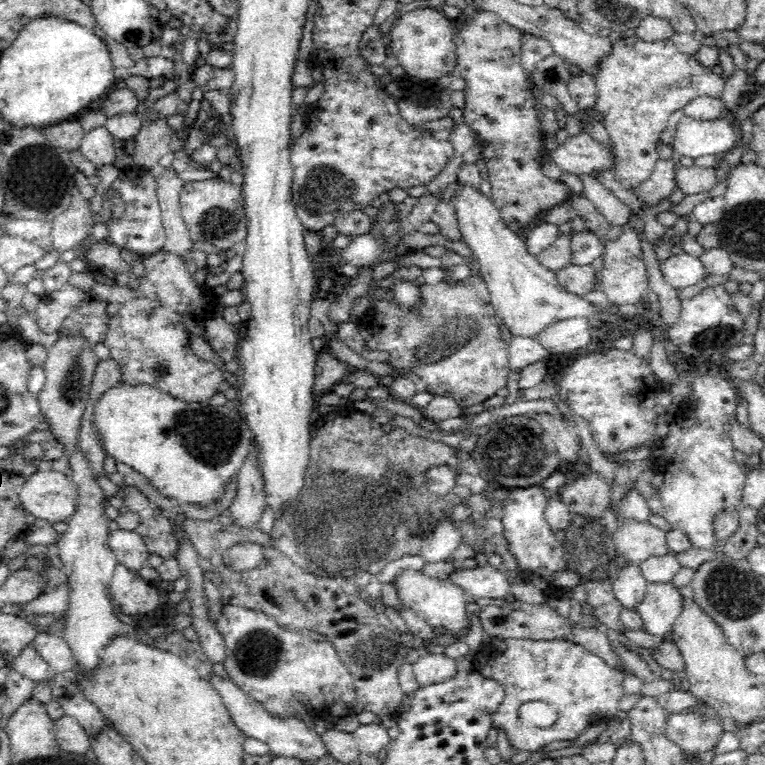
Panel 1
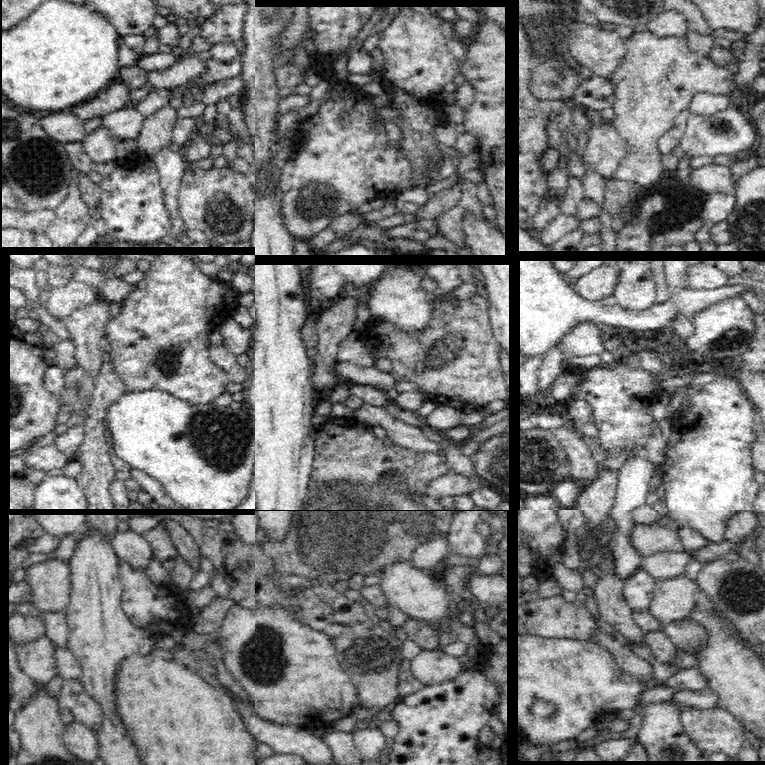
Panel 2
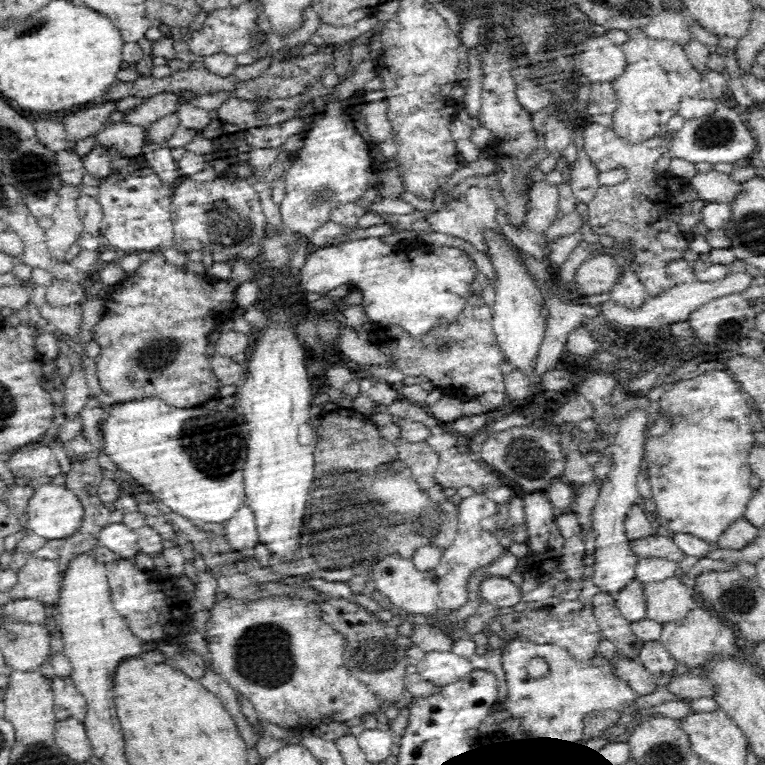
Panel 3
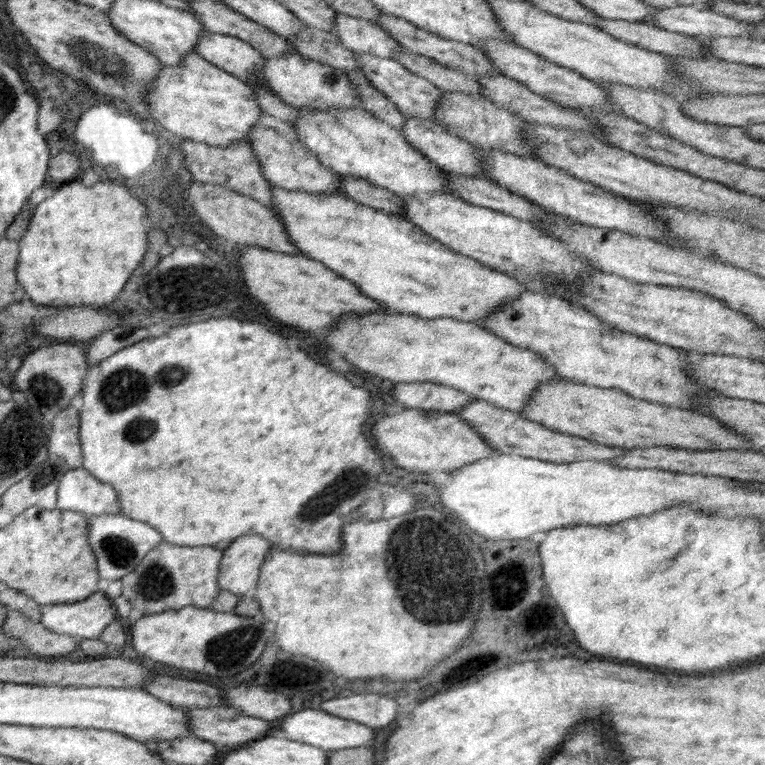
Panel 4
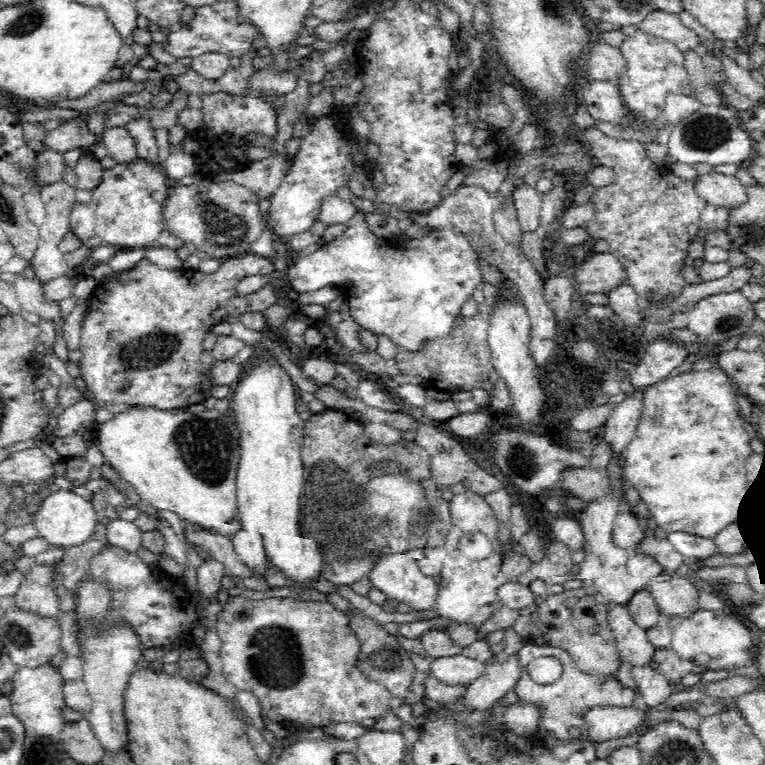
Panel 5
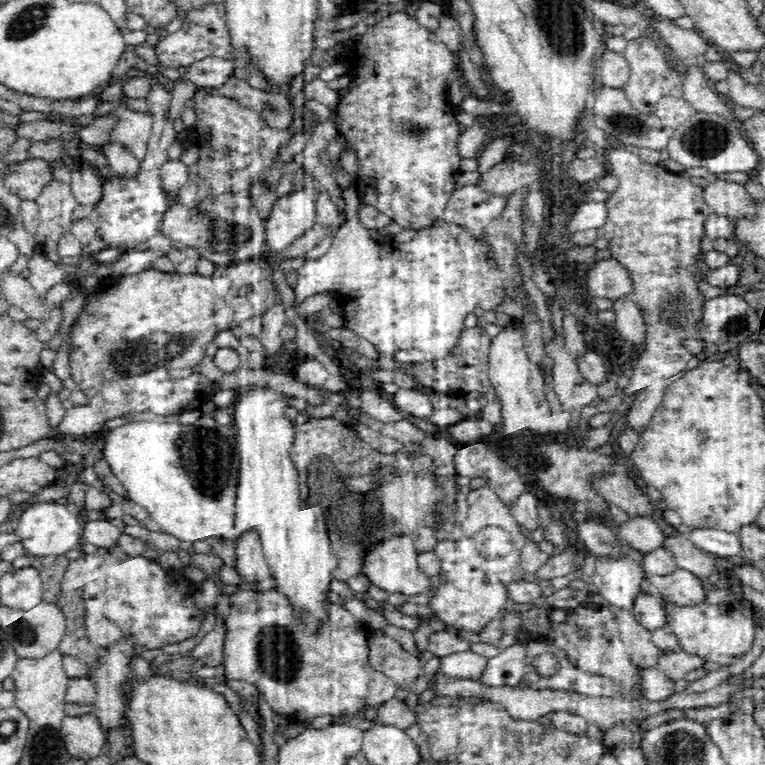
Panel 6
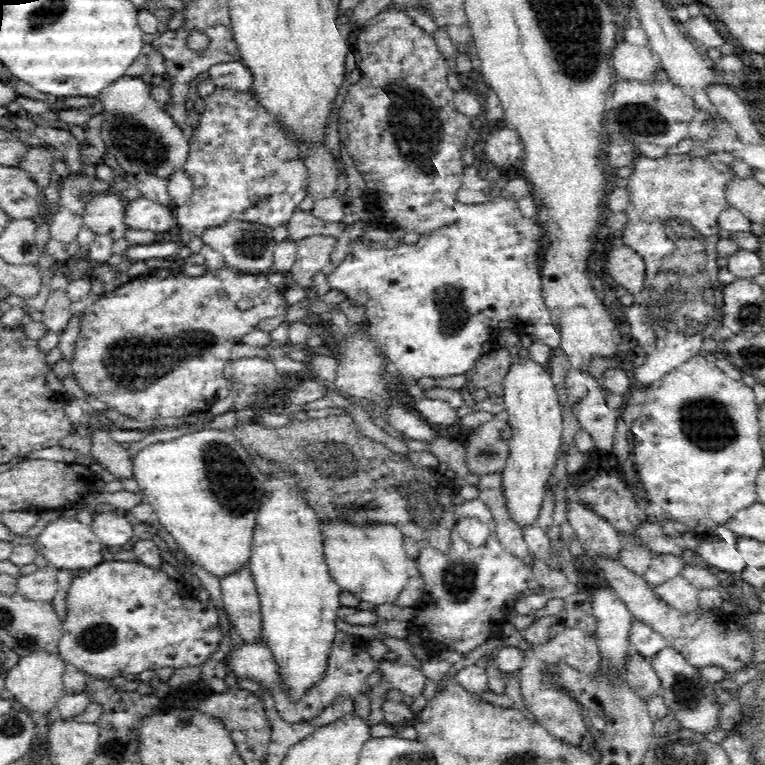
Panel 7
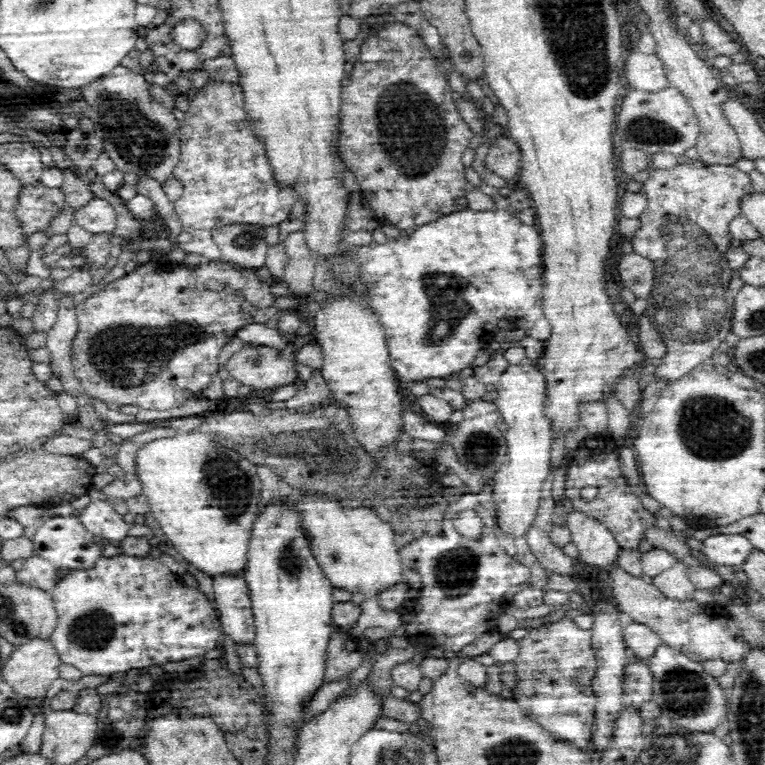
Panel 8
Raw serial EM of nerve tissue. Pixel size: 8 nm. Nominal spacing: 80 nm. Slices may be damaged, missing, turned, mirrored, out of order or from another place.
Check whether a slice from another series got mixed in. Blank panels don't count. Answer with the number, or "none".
4

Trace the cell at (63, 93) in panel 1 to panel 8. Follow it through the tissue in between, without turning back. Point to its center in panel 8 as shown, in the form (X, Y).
(61, 33)

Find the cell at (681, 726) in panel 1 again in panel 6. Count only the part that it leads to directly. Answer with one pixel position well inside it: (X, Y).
(743, 747)

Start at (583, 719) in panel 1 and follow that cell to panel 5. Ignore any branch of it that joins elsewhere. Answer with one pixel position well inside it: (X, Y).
(563, 705)

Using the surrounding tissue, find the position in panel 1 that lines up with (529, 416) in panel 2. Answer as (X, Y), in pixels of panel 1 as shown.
(520, 410)

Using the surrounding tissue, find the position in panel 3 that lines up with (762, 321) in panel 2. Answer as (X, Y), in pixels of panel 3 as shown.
(753, 315)

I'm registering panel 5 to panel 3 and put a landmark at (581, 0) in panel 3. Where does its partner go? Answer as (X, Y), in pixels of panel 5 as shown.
(572, 0)

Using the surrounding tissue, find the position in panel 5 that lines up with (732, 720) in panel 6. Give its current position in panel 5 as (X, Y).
(731, 725)

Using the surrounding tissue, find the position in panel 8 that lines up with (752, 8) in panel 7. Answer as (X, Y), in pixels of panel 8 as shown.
(758, 15)

